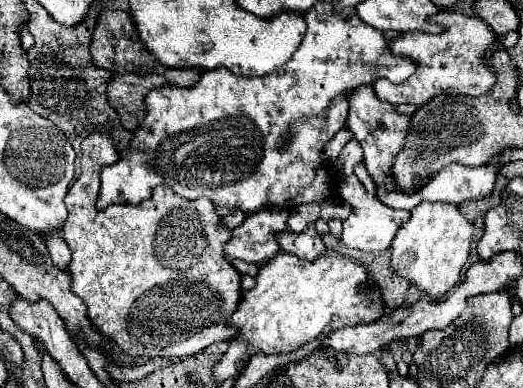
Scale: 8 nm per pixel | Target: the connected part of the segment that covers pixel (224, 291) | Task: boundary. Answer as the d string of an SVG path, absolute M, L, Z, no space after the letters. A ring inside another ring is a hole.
M102 133L88 135L82 141L82 175L78 177L78 181L70 187L70 191L66 195L68 221L66 221L64 229L62 229L62 237L64 237L64 241L68 243L68 247L72 251L72 261L70 261L70 265L72 265L72 273L70 273L72 275L72 291L86 301L86 305L88 305L88 319L92 321L92 325L102 335L112 339L124 353L128 353L132 357L140 357L140 355L146 355L146 357L168 357L168 359L190 357L190 355L196 355L196 353L204 351L206 347L210 347L216 341L228 341L228 337L234 337L240 331L238 327L234 327L230 323L230 317L232 317L232 313L236 311L238 303L244 297L244 291L242 291L242 285L240 285L240 273L232 267L232 263L224 255L224 243L230 241L232 231L222 223L222 217L216 213L214 203L208 197L198 197L198 199L188 201L188 199L180 197L178 193L174 193L165 184L155 187L152 197L146 199L140 205L110 205L104 211L98 211L96 209L96 195L98 195L98 189L100 189L100 169L102 169L102 165L116 163L118 159L120 159L120 155L116 151L116 145L114 145L114 141L108 135L102 135Z

